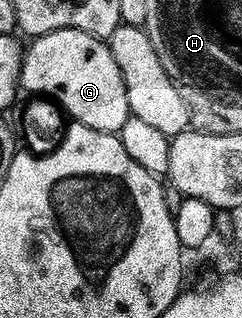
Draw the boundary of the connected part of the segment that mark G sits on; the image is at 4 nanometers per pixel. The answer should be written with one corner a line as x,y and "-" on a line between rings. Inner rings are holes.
77,27
58,29
45,35
37,35
27,44
20,61
20,87
36,97
47,97
62,108
65,116
75,122
86,125
90,129
118,133
122,125
130,117
126,85
122,81
122,73
118,69
118,61
114,61
112,51
107,42
99,35
91,35

